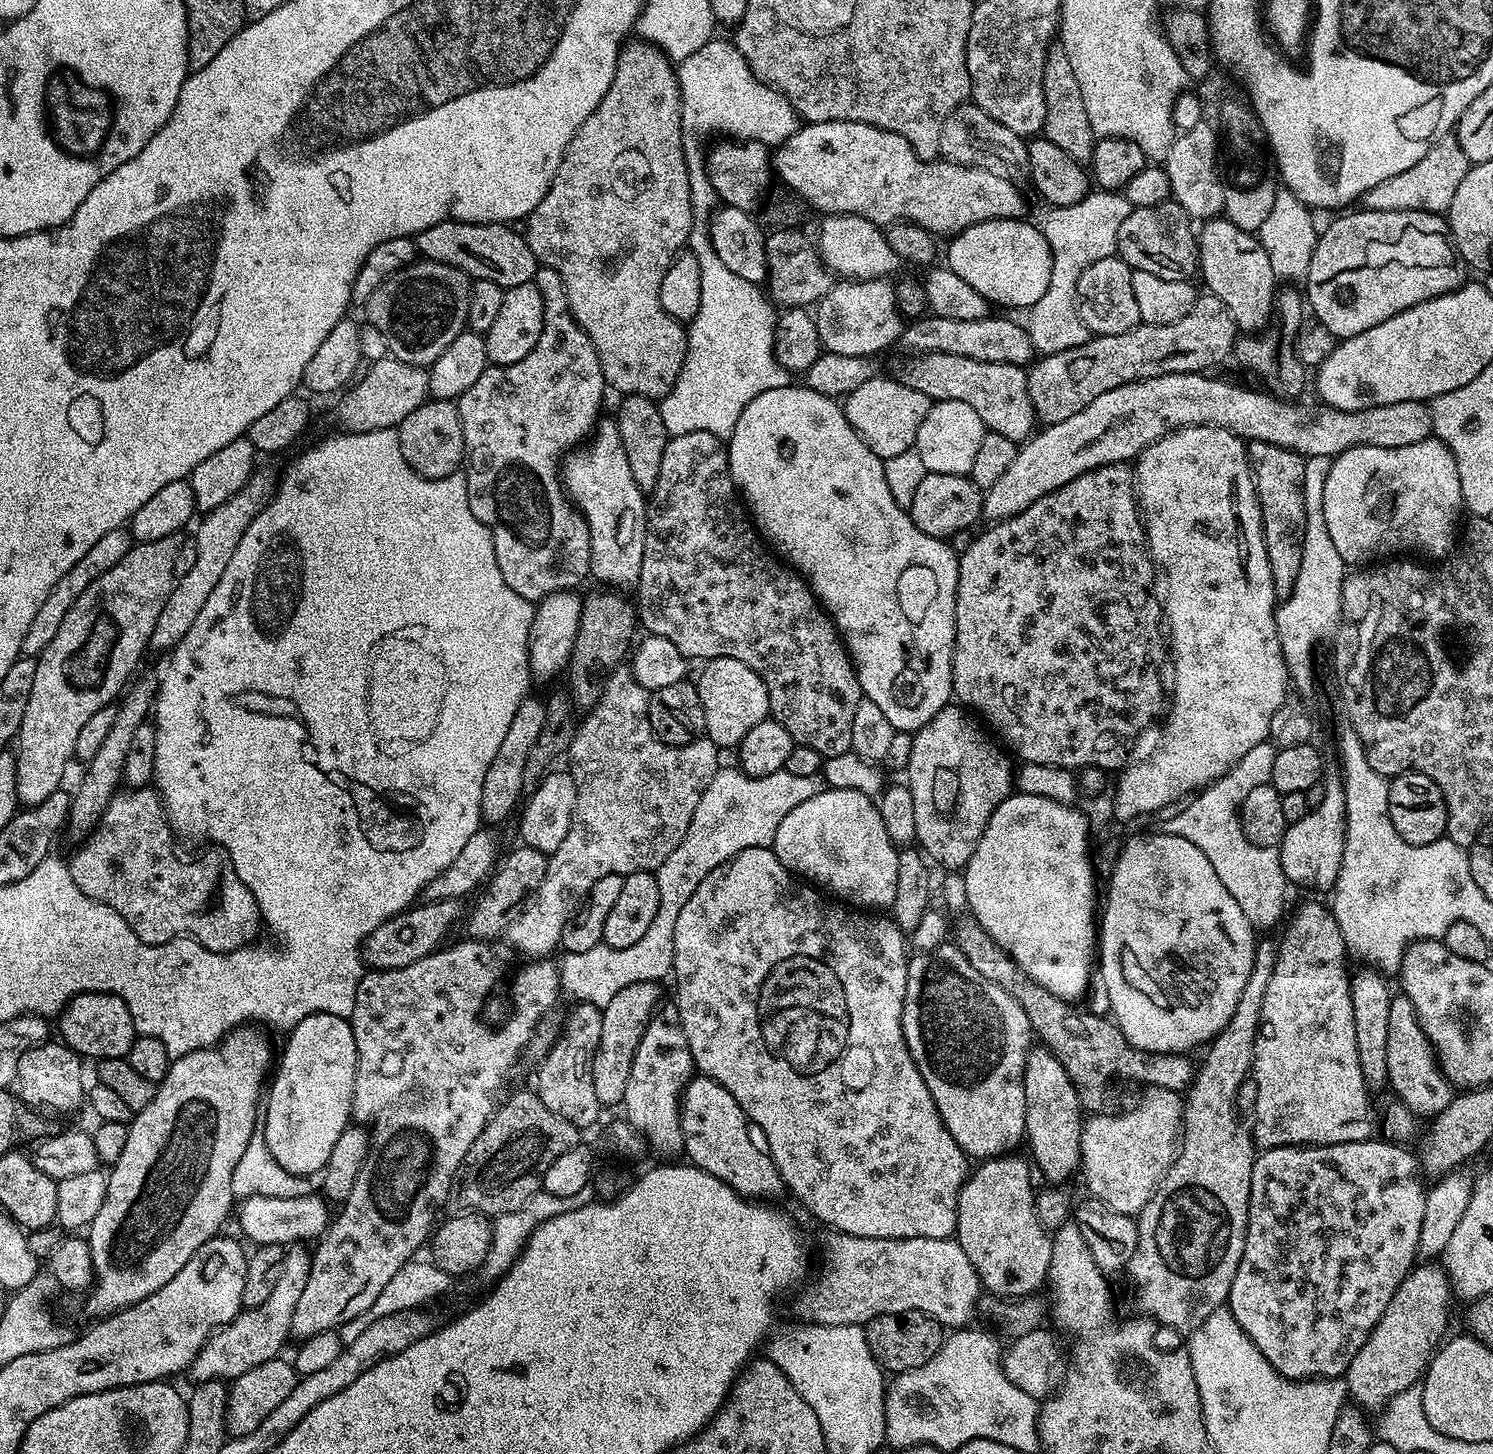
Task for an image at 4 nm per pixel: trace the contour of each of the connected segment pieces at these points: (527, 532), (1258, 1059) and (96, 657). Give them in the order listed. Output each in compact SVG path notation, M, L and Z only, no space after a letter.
M540 266L536 269L534 283L538 286L538 290L544 299L544 325L542 326L542 338L538 338L538 346L534 346L534 350L530 350L530 354L526 354L526 358L522 358L522 362L514 362L505 368L495 366L485 368L482 378L478 378L478 382L474 382L474 386L470 386L470 390L466 390L458 397L458 407L462 418L462 438L464 439L464 463L462 468L468 478L470 510L474 510L474 518L478 518L478 522L482 522L490 530L494 542L494 554L498 558L498 570L502 570L502 578L506 578L508 590L525 602L539 602L555 592L579 589L579 584L584 579L586 581L589 579L592 571L592 551L590 550L588 523L582 518L578 518L577 513L574 511L573 505L562 487L562 480L558 475L558 465L565 454L573 451L595 429L602 414L600 413L600 403L604 400L604 392L606 393L604 375L602 374L602 366L598 362L598 354L594 350L590 338L584 333L582 326L578 326L578 322L570 310L570 302L566 298L562 278L558 278L555 270Z
M1304 904L1287 921L1288 929L1284 932L1284 941L1279 941L1276 953L1274 974L1270 978L1270 986L1266 986L1266 998L1262 1002L1262 1018L1258 1038L1254 1046L1251 1079L1256 1079L1256 1121L1250 1124L1253 1141L1257 1149L1285 1148L1291 1144L1311 1146L1314 1144L1341 1144L1342 1142L1358 1142L1367 1140L1372 1132L1372 1100L1368 1083L1364 1081L1362 1066L1358 1066L1358 1042L1354 1042L1354 1006L1350 998L1352 982L1350 967L1348 968L1349 953L1344 946L1342 930L1338 930L1338 922L1334 918L1331 907L1320 904Z
M175 535L158 538L158 542L133 543L118 566L110 566L102 578L86 586L82 598L78 598L78 602L70 606L66 618L62 618L62 626L58 634L54 634L54 642L40 653L34 670L34 687L30 689L30 702L26 702L26 714L22 714L22 726L14 741L16 799L21 805L43 802L50 798L50 794L61 791L63 784L60 783L64 780L68 763L73 763L76 755L74 745L78 743L82 726L86 726L94 714L111 705L133 679L144 651L149 651L155 623L178 579L174 574L174 554L178 554L180 542L181 537Z

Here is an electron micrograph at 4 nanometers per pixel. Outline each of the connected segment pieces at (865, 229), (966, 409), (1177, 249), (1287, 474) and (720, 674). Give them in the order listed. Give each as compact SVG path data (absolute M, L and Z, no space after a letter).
M825 215L820 224L820 233L814 236L814 244L820 253L820 261L829 272L845 280L883 280L892 278L899 268L902 268L902 262L894 250L890 250L890 242L885 229L879 224L870 222L861 216L834 216Z
M940 398L933 403L926 418L922 418L922 426L918 426L914 451L920 455L922 466L926 466L928 472L966 476L972 471L985 431L982 418L974 414L967 399Z
M1175 202L1133 208L1118 229L1115 255L1135 271L1158 274L1158 278L1167 280L1191 281L1198 272L1198 236L1192 227L1193 221L1186 210Z
M1257 440L1251 441L1247 449L1248 462L1252 465L1252 477L1256 483L1256 497L1262 514L1262 534L1266 558L1270 562L1270 578L1274 582L1277 597L1283 598L1292 593L1294 582L1298 582L1298 570L1302 570L1302 550L1306 530L1305 457L1289 448Z
M720 656L716 660L707 661L700 672L700 680L695 681L698 698L704 711L704 731L707 739L713 740L717 748L735 749L758 726L758 722L769 719L768 695L766 686L750 666L738 662L734 658Z

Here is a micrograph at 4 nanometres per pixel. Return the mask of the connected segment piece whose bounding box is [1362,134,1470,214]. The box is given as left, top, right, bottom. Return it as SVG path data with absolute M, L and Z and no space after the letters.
M1449 134L1443 136L1438 142L1410 166L1410 170L1402 170L1402 174L1394 174L1394 178L1386 178L1386 182L1378 182L1362 198L1365 209L1370 210L1418 210L1419 212L1447 213L1450 202L1454 202L1454 194L1462 178L1466 178L1469 162L1462 154L1462 146Z

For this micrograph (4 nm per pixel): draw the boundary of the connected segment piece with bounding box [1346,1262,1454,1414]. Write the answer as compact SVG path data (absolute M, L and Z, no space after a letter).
M1424 1262L1413 1267L1412 1271L1394 1290L1390 1306L1374 1326L1366 1346L1354 1354L1346 1373L1346 1392L1353 1405L1359 1406L1365 1413L1379 1413L1402 1390L1415 1388L1421 1383L1428 1371L1438 1345L1445 1339L1448 1328L1448 1307L1454 1301L1452 1284L1443 1267L1432 1262Z

